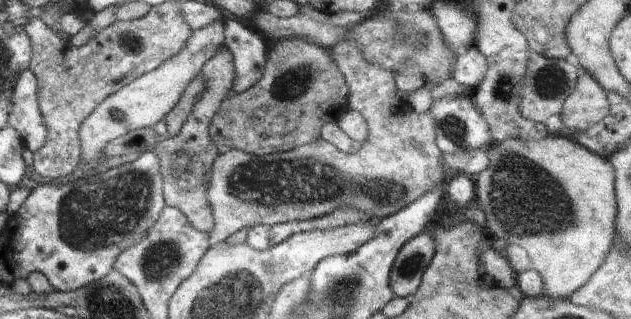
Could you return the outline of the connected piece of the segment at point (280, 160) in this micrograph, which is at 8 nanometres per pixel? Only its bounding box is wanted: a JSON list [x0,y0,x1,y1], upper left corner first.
[206,40,442,247]

